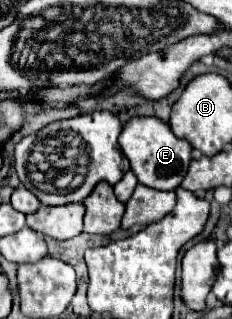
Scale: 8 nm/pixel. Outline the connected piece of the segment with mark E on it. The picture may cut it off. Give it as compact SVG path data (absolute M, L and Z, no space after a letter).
M132 116L124 124L118 144L120 144L120 150L128 156L130 168L136 174L138 182L154 190L176 190L192 160L190 142L184 138L178 138L170 130L170 124L156 116Z

